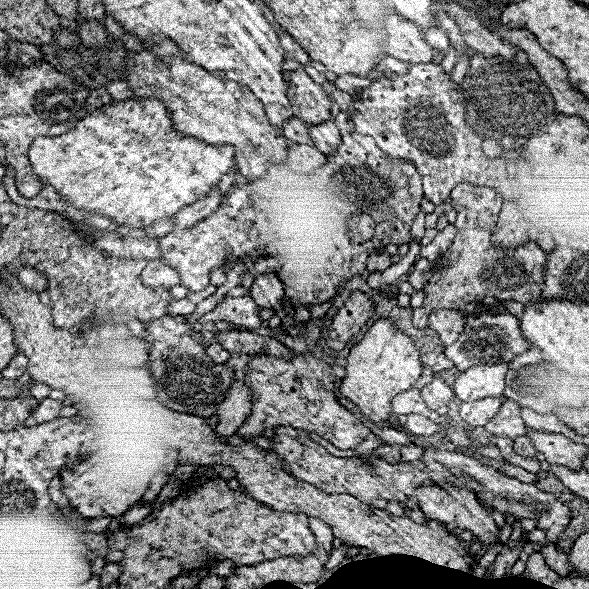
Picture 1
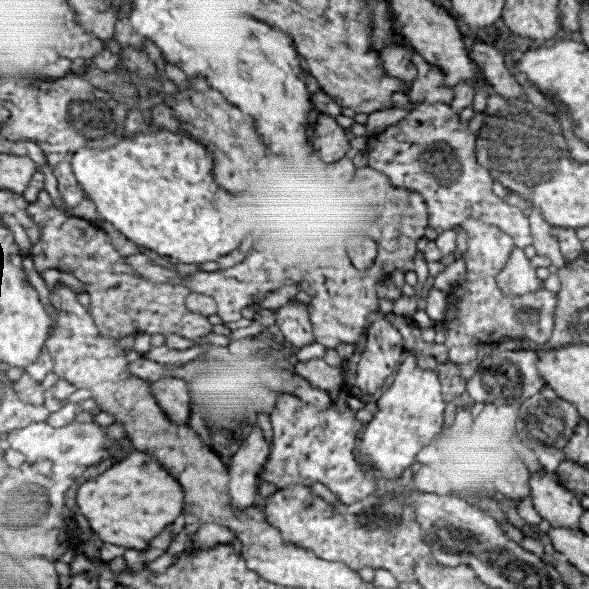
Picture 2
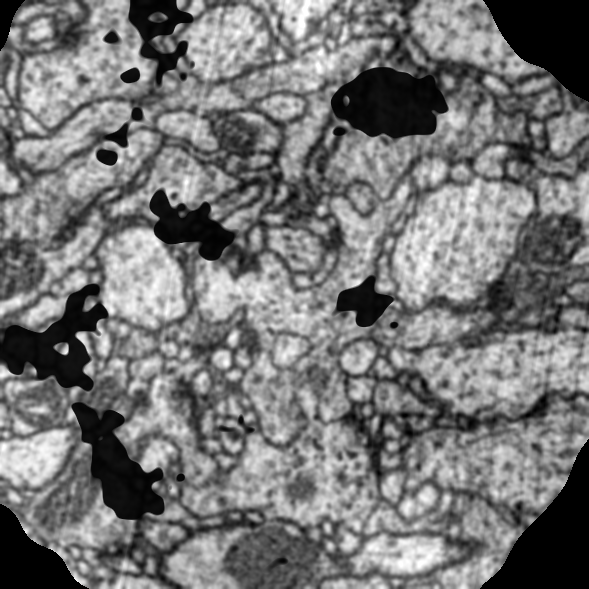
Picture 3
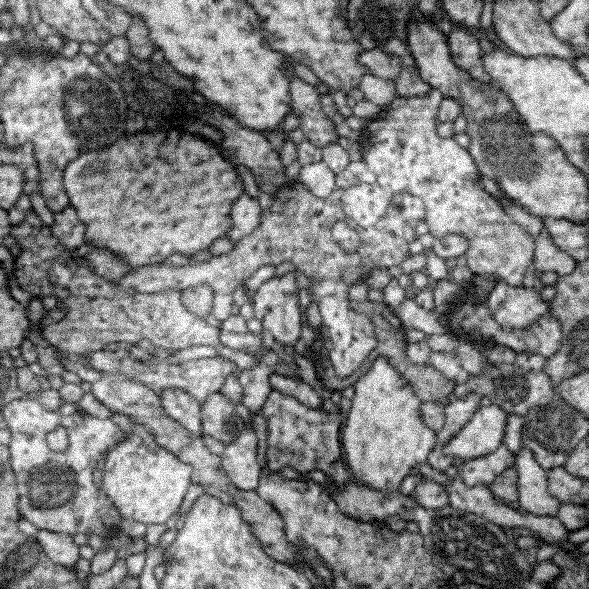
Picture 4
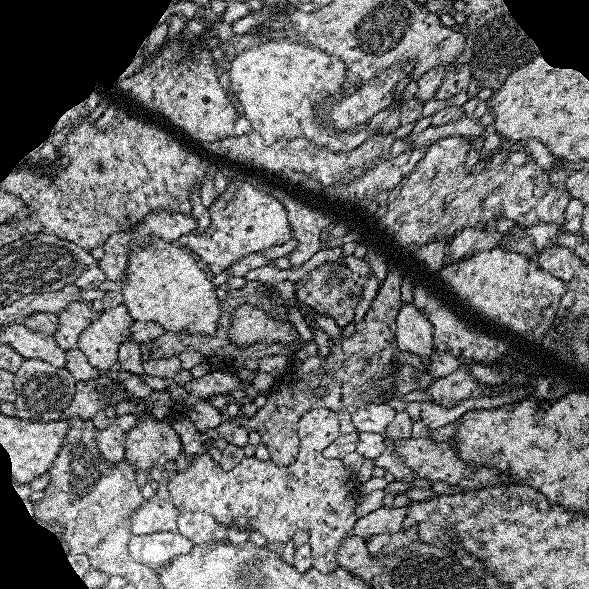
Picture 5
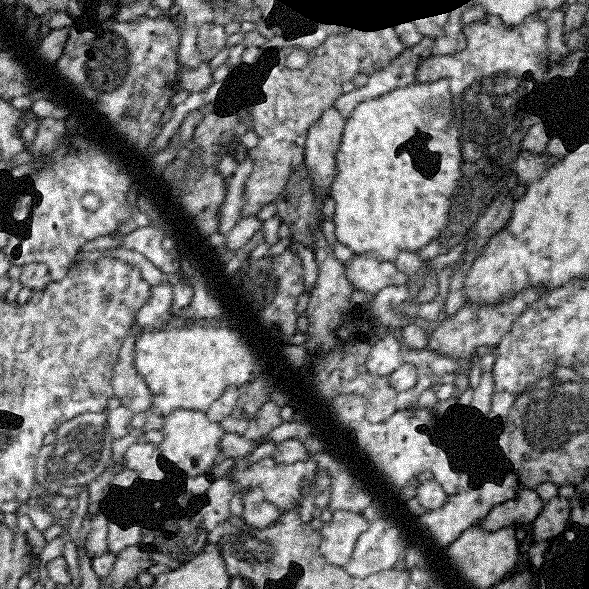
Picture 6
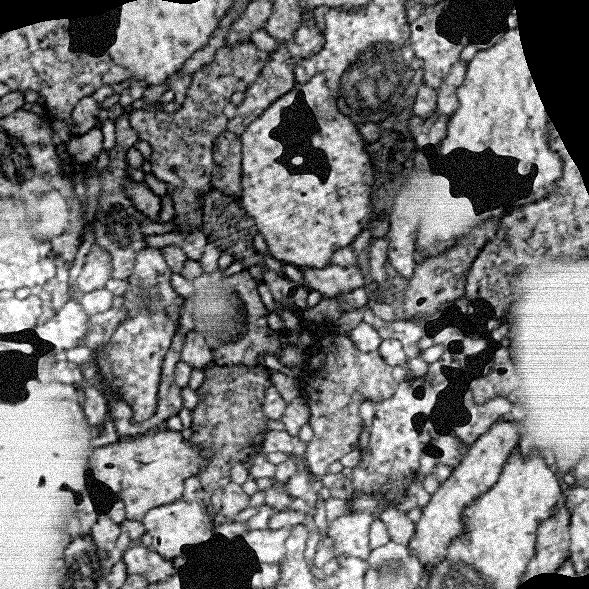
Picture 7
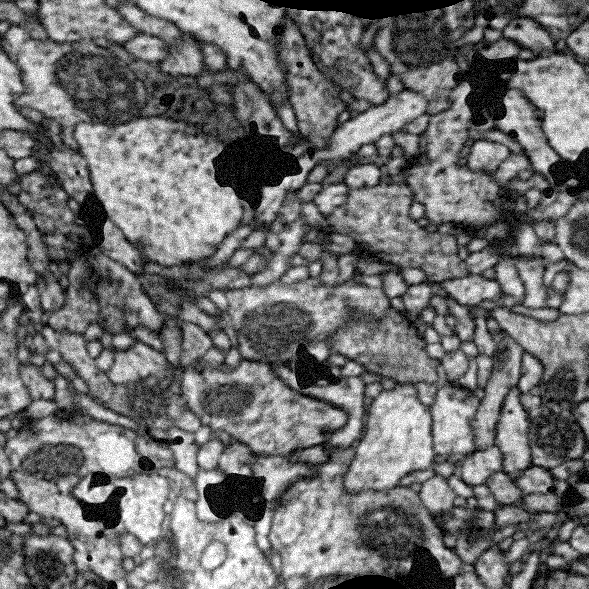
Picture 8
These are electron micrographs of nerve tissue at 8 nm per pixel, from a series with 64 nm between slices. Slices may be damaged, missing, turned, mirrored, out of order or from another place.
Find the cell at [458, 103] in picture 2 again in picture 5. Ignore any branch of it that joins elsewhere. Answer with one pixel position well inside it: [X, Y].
[300, 559]

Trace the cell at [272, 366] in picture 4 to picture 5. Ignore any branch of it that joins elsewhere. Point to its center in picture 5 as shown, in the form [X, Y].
[310, 219]

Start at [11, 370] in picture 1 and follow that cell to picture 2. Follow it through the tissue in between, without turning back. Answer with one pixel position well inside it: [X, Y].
[39, 369]

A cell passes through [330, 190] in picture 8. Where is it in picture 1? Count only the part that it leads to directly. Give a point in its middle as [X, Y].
[303, 157]

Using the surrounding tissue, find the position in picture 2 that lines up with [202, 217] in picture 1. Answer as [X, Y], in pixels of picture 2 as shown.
[233, 267]

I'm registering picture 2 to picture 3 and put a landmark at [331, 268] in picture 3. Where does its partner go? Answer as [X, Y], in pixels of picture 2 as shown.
[282, 284]

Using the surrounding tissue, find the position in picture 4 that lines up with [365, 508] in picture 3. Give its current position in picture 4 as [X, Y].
[415, 104]

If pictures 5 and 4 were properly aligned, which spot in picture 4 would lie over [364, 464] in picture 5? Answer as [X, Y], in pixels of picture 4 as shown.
[348, 143]

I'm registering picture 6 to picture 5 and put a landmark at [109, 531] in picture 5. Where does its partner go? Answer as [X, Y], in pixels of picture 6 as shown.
[321, 577]

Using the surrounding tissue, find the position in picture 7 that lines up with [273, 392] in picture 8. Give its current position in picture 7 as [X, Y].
[164, 333]

